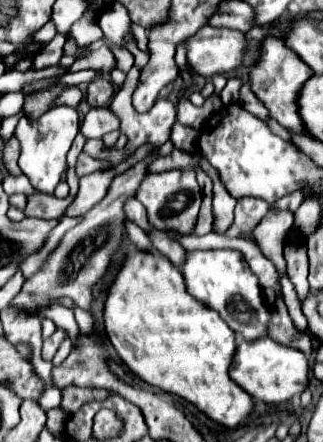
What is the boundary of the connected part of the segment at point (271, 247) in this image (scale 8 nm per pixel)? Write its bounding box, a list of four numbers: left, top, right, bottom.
[254,209,294,277]

